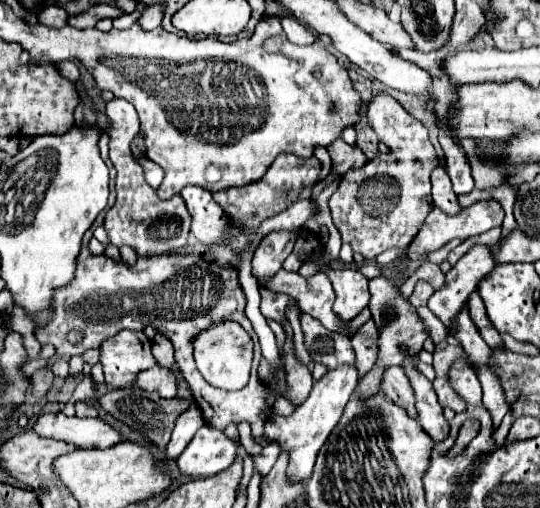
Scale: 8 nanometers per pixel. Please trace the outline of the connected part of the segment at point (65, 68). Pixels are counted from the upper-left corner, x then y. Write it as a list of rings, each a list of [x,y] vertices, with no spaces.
[[[62,61],[62,63],[58,63],[58,69],[60,69],[60,73],[62,73],[64,77],[68,77],[70,81],[76,81],[78,75],[80,75],[74,61]]]

